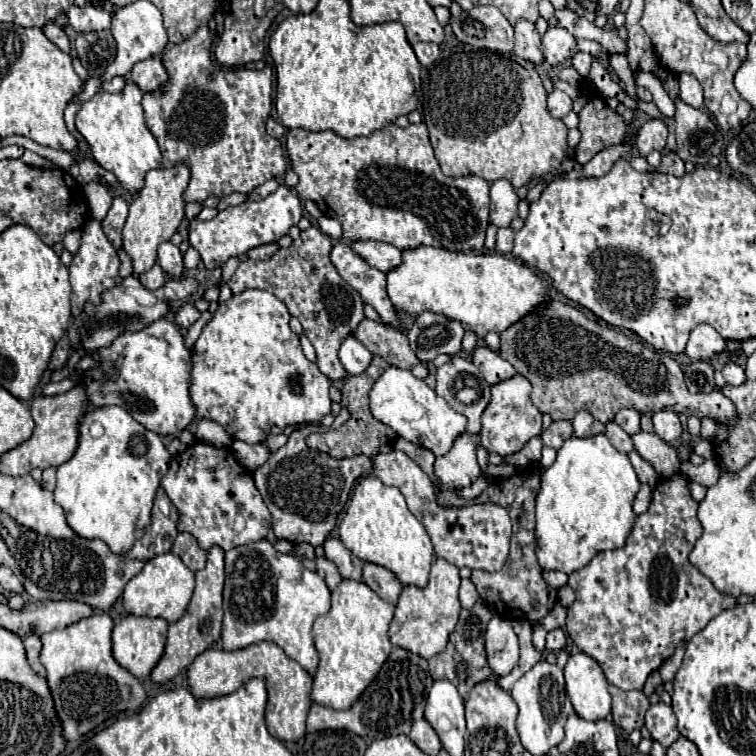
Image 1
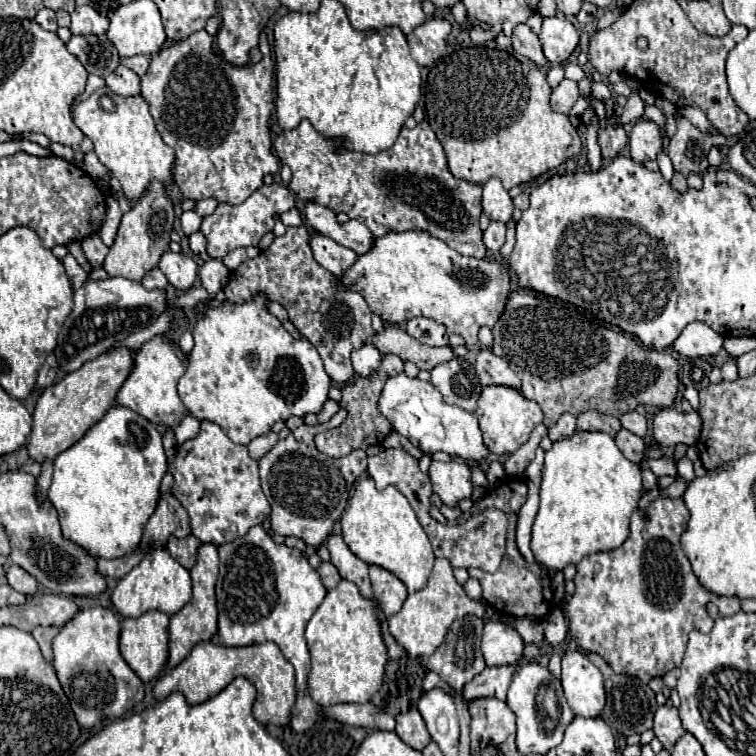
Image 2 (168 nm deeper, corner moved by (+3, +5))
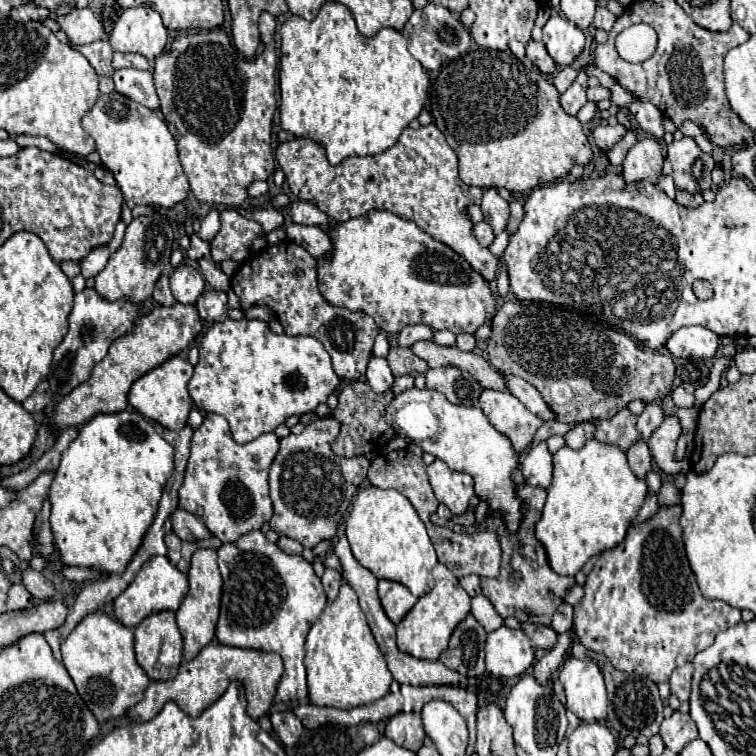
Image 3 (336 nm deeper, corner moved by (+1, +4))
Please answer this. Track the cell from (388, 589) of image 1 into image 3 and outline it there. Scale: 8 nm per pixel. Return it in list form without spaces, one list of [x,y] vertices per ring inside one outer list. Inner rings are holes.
[[[379,581],[379,599],[381,605],[387,613],[387,617],[397,625],[417,603],[417,597],[411,595],[411,591],[407,587],[403,587],[401,583],[395,581]]]

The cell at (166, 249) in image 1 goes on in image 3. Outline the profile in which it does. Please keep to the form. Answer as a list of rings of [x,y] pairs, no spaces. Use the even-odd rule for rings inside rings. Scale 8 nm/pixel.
[[[183,263],[179,265],[171,275],[171,291],[175,299],[183,305],[197,305],[197,299],[201,297],[205,289],[205,281],[199,269]]]

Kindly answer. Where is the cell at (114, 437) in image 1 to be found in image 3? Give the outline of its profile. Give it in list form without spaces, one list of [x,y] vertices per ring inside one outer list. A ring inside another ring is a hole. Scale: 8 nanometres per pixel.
[[[137,411],[99,413],[87,421],[79,437],[63,453],[61,465],[49,491],[51,531],[59,549],[59,561],[73,567],[89,567],[105,575],[121,575],[141,547],[141,541],[155,519],[159,499],[173,473],[173,447],[155,433],[153,423]]]

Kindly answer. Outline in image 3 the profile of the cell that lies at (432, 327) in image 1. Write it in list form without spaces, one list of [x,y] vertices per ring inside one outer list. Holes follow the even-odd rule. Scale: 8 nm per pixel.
[[[407,325],[399,333],[397,345],[399,347],[411,347],[413,343],[423,341],[423,339],[431,339],[431,337],[433,337],[433,329],[431,327],[425,327],[425,325]]]

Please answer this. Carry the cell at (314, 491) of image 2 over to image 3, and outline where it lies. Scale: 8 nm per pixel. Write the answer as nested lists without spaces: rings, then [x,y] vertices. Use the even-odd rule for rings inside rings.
[[[323,417],[323,419],[317,419],[315,423],[307,425],[301,435],[291,433],[291,435],[283,437],[279,453],[277,453],[277,457],[275,457],[275,461],[269,469],[271,501],[273,501],[273,509],[275,509],[275,513],[269,521],[269,527],[277,535],[287,535],[291,539],[297,539],[303,547],[309,547],[309,549],[313,549],[323,539],[333,539],[335,537],[337,523],[341,521],[347,507],[351,505],[353,495],[359,491],[359,485],[367,477],[367,469],[369,469],[369,459],[367,457],[345,459],[345,457],[337,457],[331,451],[331,445],[335,441],[335,429],[333,427],[341,427],[337,423],[337,419]]]

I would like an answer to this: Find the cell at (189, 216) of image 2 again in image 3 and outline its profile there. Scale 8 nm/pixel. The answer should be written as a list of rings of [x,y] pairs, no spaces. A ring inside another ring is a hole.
[[[195,233],[190,236],[190,247],[187,256],[191,260],[197,260],[210,254],[210,243],[201,240]]]

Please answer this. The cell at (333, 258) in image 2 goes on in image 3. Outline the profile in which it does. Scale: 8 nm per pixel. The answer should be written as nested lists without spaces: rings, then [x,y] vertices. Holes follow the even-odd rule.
[[[285,223],[287,239],[301,245],[307,253],[315,259],[331,253],[331,239],[329,235],[317,225],[299,225],[299,223]]]

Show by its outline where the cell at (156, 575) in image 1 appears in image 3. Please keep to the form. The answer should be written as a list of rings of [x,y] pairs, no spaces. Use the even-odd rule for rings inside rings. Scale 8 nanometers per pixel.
[[[153,557],[141,567],[135,581],[115,599],[113,603],[115,617],[125,627],[137,627],[145,617],[153,613],[177,611],[177,607],[187,595],[187,589],[189,589],[187,577],[181,571],[177,571],[177,567],[173,567],[167,557]]]

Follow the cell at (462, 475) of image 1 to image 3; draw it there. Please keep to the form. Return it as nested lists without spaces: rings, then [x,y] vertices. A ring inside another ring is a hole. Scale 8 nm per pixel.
[[[435,459],[431,465],[427,465],[427,475],[437,501],[445,503],[453,515],[463,515],[469,499],[475,495],[473,479],[467,473],[449,469],[441,459]]]

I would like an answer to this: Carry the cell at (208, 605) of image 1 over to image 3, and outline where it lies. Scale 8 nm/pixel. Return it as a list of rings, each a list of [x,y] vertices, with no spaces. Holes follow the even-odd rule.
[[[197,549],[191,557],[191,567],[187,573],[189,579],[189,593],[185,595],[185,601],[177,609],[177,625],[185,639],[183,657],[185,661],[193,659],[213,637],[215,637],[215,625],[219,617],[219,603],[221,603],[221,573],[217,567],[217,551],[215,549]]]

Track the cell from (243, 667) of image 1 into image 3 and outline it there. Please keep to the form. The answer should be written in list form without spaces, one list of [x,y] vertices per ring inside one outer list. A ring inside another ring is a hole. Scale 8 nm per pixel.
[[[207,645],[201,649],[201,653],[195,659],[181,663],[175,679],[151,681],[145,691],[145,697],[137,705],[133,705],[127,711],[127,715],[133,721],[143,723],[153,719],[163,709],[165,703],[173,701],[189,717],[199,717],[211,703],[215,703],[225,693],[227,681],[241,681],[247,695],[247,715],[251,719],[259,719],[269,711],[281,675],[283,675],[283,661],[277,653],[239,649],[239,647],[227,647],[227,645]]]

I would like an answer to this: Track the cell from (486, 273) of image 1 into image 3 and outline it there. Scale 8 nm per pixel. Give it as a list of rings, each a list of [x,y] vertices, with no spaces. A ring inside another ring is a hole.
[[[373,209],[365,217],[335,223],[327,233],[333,251],[331,257],[317,259],[321,295],[331,305],[371,315],[381,331],[399,333],[405,325],[423,323],[431,329],[449,329],[459,335],[475,333],[485,319],[493,319],[495,295],[489,283],[459,253],[421,231],[415,223],[391,211]],[[339,251],[365,251],[365,259],[353,257],[353,261],[365,263],[365,287],[361,281],[355,287],[355,279],[349,279],[345,265],[335,257]]]

